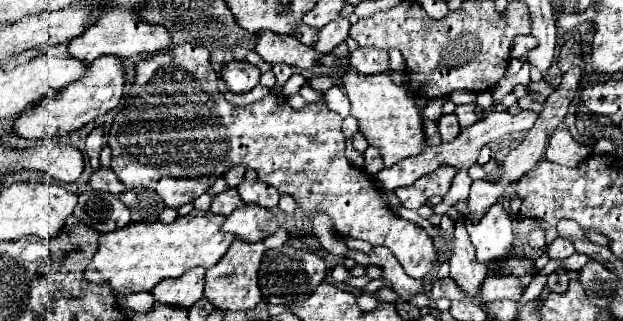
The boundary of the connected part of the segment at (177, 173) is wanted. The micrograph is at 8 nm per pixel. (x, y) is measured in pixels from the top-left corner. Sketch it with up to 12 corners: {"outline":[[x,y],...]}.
{"outline":[[209,50],[135,64],[111,170],[169,208],[231,166],[387,246],[411,278],[437,260],[345,160],[325,98],[245,108]]}

